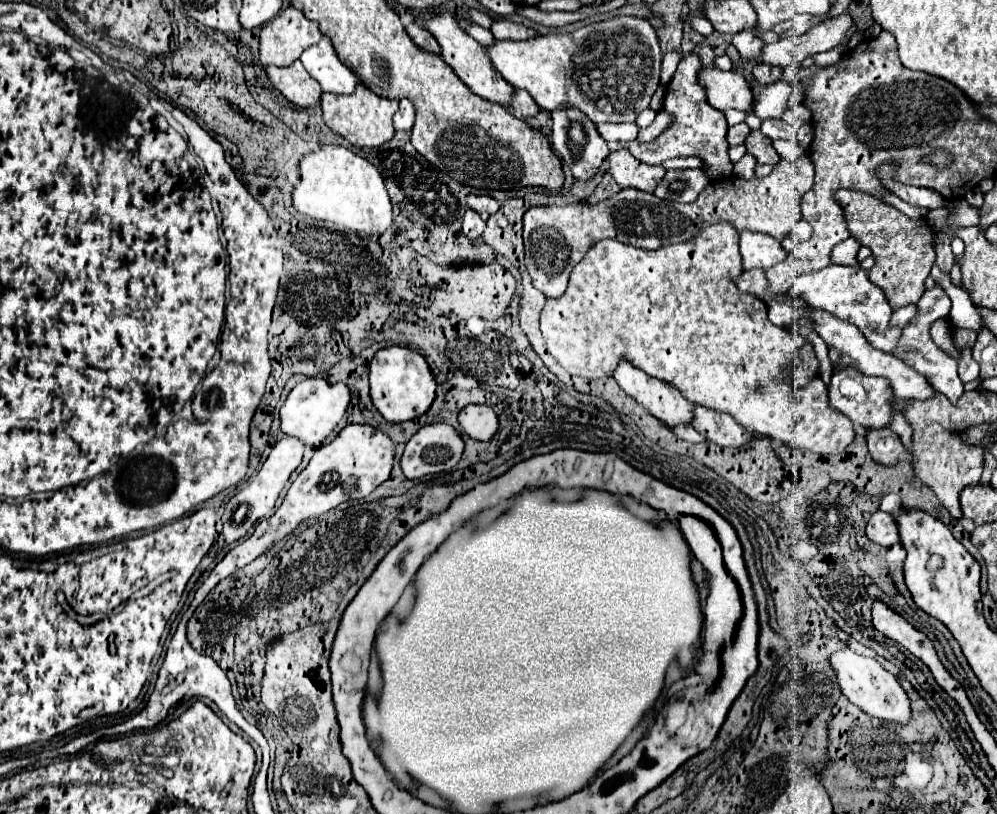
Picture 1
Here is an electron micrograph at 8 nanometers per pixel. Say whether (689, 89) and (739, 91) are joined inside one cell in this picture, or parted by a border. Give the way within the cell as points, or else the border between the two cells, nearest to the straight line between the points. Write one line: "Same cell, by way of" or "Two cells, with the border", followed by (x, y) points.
Two cells, with the border (703, 66), (698, 73), (698, 83), (704, 88), (708, 103), (722, 111)

